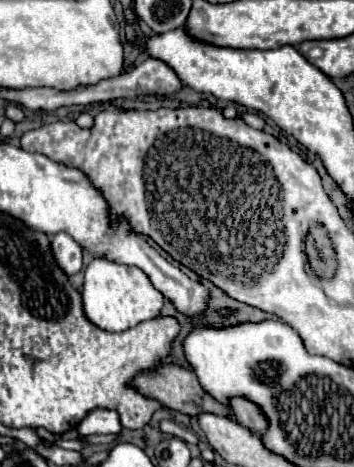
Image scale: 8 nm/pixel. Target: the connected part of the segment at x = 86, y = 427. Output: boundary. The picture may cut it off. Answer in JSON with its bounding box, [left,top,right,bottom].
[76,409,122,435]

